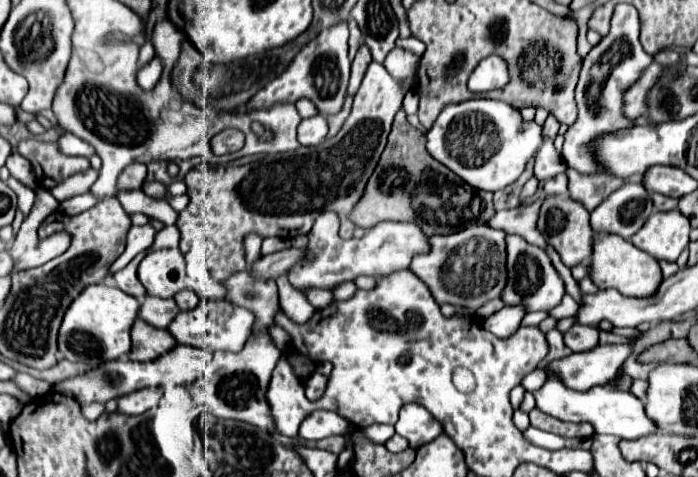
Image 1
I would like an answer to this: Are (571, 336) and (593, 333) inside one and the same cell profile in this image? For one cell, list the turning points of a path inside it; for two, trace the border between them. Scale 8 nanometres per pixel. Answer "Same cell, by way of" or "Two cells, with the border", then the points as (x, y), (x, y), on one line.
Same cell, by way of (581, 330)

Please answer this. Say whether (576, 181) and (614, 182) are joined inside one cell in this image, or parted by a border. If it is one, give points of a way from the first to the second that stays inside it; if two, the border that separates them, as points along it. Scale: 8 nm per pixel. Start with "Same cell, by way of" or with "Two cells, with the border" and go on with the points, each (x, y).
Same cell, by way of (595, 179)

